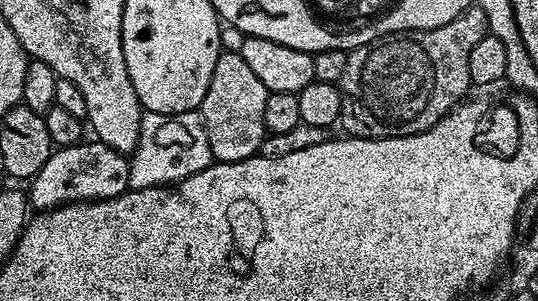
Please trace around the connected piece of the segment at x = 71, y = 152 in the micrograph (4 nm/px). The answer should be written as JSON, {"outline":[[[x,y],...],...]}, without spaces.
{"outline":[[[81,141],[53,150],[52,156],[38,169],[27,188],[28,202],[37,212],[65,207],[68,203],[96,203],[100,199],[113,199],[129,190],[129,156],[110,149],[99,141]]]}

